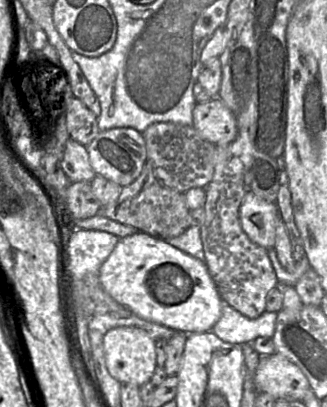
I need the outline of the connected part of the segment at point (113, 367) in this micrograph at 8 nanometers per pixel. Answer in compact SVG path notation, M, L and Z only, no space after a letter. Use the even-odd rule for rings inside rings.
M116 327L103 339L106 367L122 383L139 387L149 382L156 369L156 340L137 327Z

